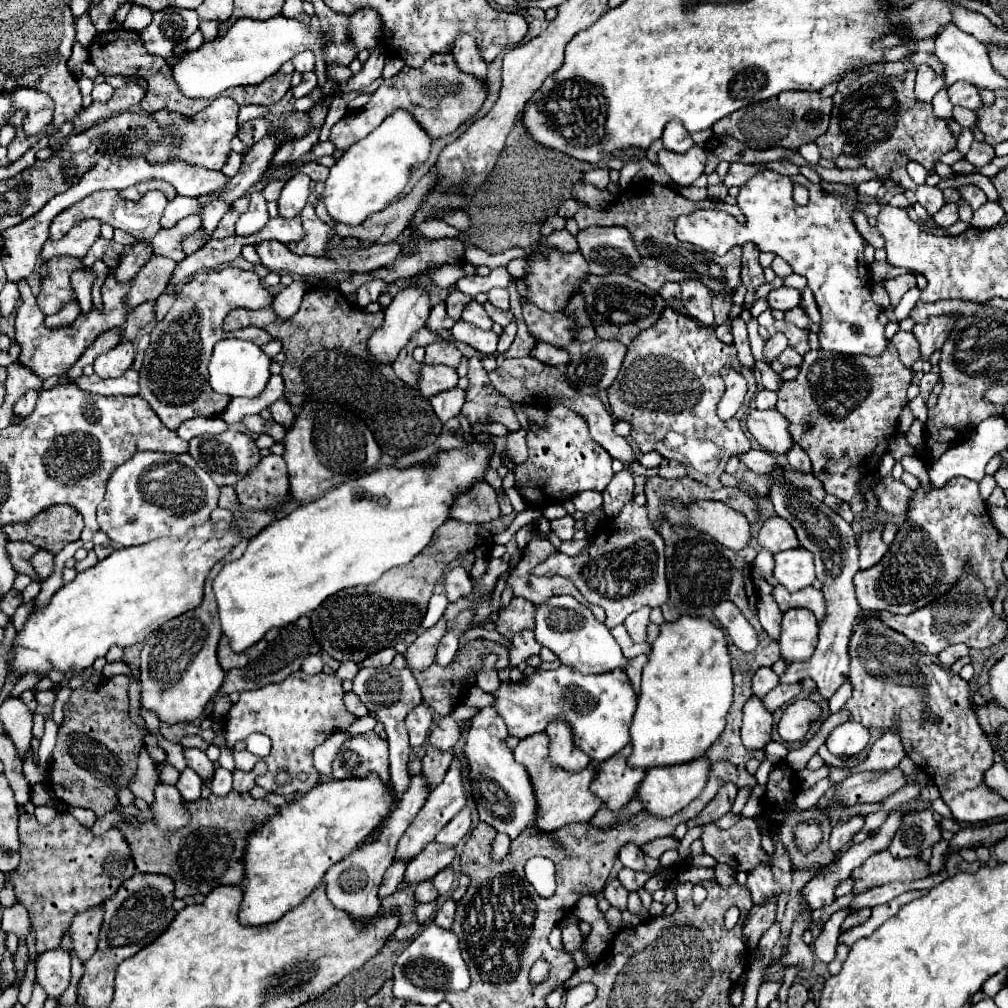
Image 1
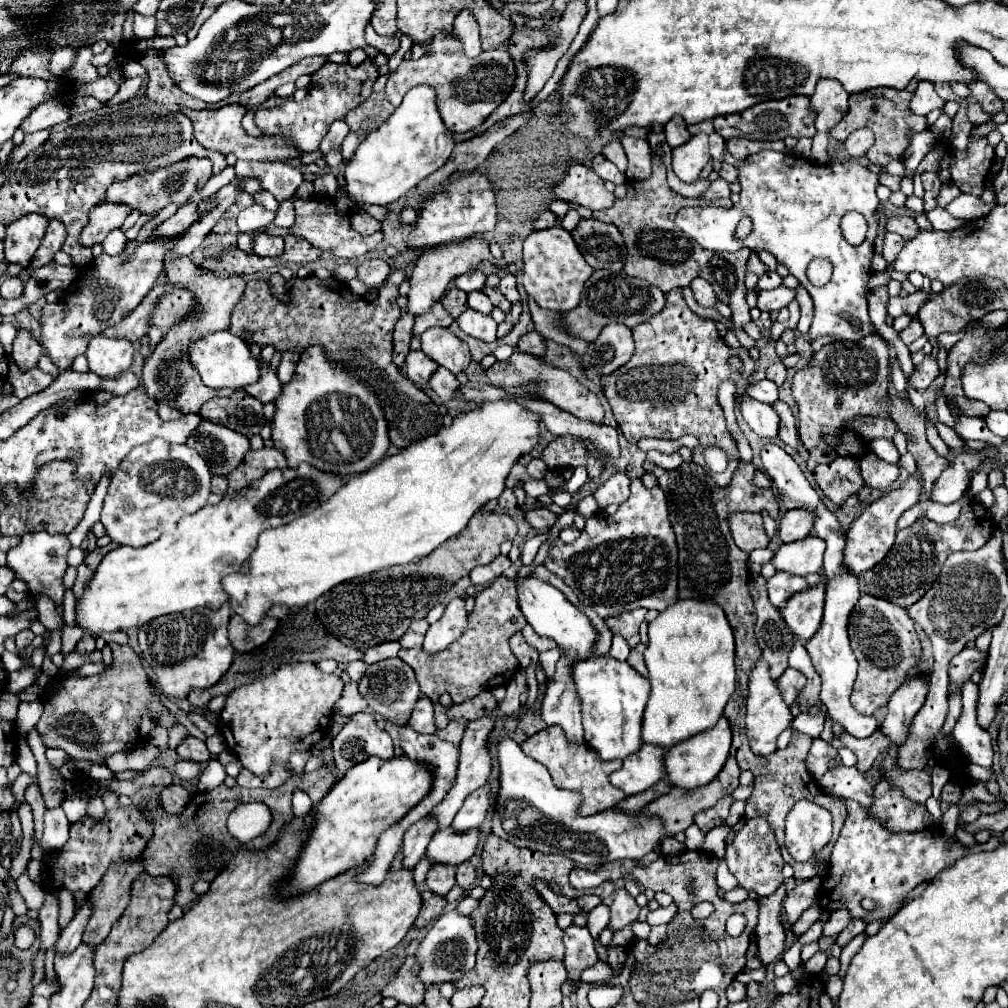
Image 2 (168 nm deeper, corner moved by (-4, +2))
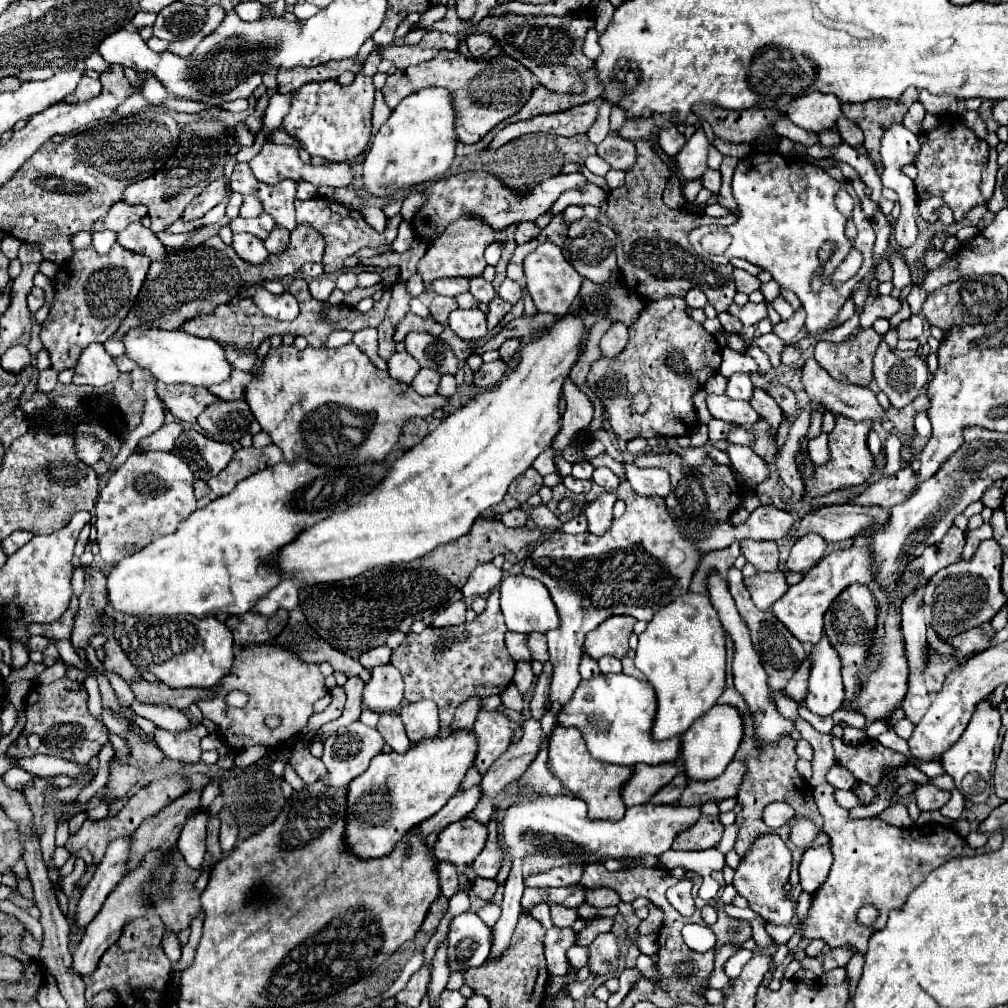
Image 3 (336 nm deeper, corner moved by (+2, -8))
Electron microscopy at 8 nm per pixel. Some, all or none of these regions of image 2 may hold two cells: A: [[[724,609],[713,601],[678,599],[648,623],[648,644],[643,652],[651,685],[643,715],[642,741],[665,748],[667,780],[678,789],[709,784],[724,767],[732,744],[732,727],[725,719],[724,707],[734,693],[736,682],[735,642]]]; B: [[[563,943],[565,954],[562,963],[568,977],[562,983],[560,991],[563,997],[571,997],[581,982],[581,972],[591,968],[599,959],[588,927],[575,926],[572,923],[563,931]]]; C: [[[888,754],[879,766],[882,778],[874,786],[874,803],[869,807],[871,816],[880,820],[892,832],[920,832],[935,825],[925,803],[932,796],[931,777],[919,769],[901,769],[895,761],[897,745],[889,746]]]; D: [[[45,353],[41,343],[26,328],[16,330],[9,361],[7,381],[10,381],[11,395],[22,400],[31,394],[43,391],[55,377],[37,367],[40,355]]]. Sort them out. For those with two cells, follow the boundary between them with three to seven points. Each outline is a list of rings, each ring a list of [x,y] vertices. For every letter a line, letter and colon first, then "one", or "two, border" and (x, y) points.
A: two, border (722, 714), (713, 726), (672, 745), (666, 750)
B: one
C: two, border (882, 778), (886, 778), (913, 801), (924, 804)
D: two, border (10, 360), (23, 372), (34, 366), (36, 367)

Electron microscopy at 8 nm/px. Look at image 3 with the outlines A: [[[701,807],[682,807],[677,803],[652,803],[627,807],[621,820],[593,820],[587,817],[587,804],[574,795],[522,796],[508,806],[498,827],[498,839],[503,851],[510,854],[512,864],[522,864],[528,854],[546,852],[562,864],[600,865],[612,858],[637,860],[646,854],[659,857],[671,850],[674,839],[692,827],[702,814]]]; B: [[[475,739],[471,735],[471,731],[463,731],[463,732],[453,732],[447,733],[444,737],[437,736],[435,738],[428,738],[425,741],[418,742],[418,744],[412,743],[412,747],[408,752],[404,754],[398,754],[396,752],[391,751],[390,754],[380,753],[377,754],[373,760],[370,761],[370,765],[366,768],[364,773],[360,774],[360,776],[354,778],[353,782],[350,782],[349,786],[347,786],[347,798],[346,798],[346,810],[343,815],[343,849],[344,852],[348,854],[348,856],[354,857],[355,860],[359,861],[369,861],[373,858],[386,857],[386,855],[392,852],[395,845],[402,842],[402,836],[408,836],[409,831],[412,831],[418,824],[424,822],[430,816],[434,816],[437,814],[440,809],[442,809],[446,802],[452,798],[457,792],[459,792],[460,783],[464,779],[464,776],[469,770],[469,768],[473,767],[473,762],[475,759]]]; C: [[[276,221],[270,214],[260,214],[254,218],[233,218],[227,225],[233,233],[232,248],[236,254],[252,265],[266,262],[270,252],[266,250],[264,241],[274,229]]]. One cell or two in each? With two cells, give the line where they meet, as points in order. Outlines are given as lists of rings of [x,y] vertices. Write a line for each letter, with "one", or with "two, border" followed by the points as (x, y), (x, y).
A: one
B: one
C: two, border (233, 233), (252, 233), (263, 241)

